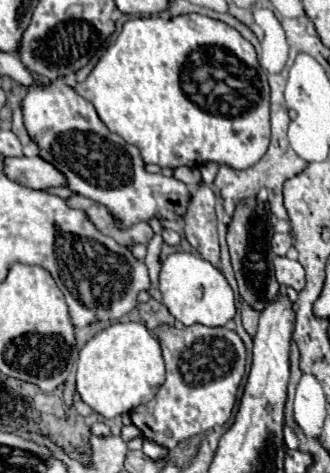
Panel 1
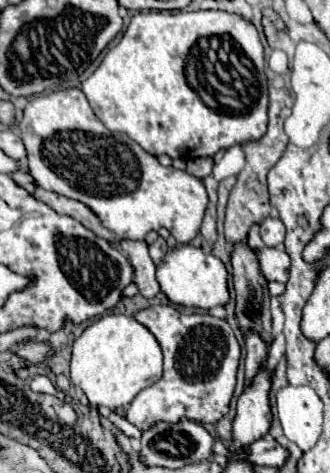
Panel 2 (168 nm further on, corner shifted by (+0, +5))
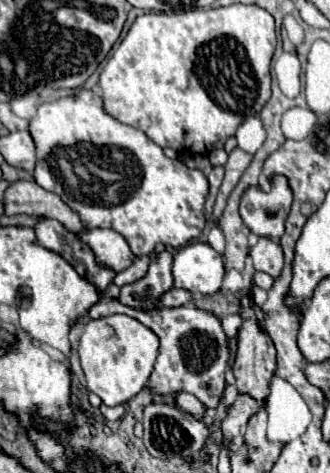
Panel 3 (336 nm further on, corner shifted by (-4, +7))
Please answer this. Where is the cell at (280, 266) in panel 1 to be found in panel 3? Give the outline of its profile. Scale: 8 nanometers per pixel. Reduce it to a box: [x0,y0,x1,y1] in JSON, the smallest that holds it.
[250,237,284,277]

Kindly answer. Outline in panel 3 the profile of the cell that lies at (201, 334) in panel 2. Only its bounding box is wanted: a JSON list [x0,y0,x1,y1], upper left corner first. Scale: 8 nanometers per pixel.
[88,301,230,409]

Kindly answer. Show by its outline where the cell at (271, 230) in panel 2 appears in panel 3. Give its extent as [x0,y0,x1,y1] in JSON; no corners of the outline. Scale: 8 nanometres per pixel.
[240,177,292,239]

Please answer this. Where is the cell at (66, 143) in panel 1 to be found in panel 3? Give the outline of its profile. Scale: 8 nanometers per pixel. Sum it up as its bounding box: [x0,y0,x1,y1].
[30,89,206,255]

